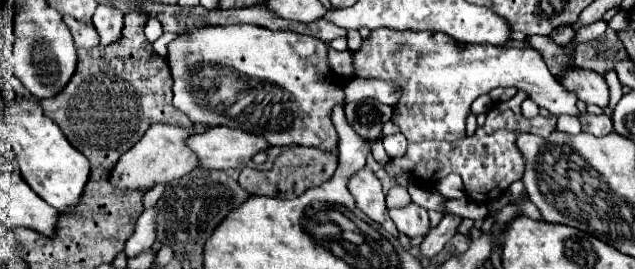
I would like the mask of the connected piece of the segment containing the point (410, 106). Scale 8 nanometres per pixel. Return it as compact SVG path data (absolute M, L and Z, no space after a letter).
M372 30L372 36L364 40L362 48L354 54L354 66L358 78L376 78L402 86L402 96L398 106L394 106L394 116L390 106L372 98L344 106L350 126L360 136L370 140L378 138L384 122L390 118L400 126L408 142L460 140L466 136L466 118L472 102L498 86L516 86L518 90L526 90L540 108L546 108L556 116L576 116L582 124L582 130L588 134L606 136L612 132L612 120L606 114L592 116L588 112L582 114L576 108L576 94L564 88L550 74L542 58L538 58L538 52L530 48L490 44L468 44L468 48L458 48L448 34Z

